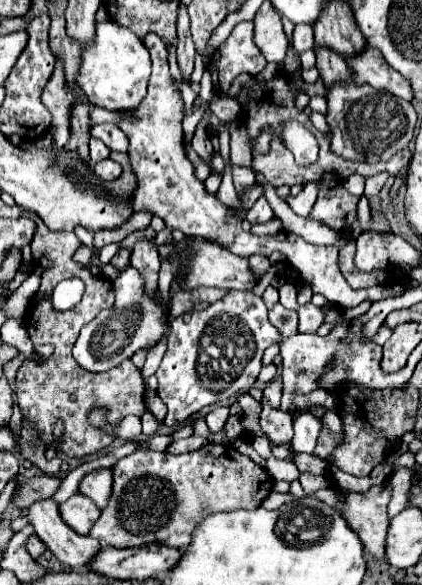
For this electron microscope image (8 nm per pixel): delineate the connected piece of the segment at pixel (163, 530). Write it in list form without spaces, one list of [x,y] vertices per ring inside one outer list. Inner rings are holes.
[[[205,444],[203,448],[187,454],[165,454],[153,450],[139,450],[131,456],[121,458],[113,466],[113,494],[109,498],[107,508],[101,512],[99,520],[91,528],[91,536],[101,544],[113,548],[133,548],[143,544],[165,544],[177,550],[183,550],[191,542],[191,532],[199,524],[201,518],[213,512],[229,512],[229,510],[253,510],[261,506],[267,494],[273,488],[273,478],[269,472],[257,464],[253,464],[247,456],[239,454],[231,444]]]

